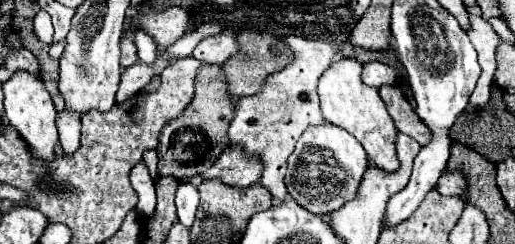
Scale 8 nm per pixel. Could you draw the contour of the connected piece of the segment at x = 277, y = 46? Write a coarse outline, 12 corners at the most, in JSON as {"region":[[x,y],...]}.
{"region":[[242,31],[222,65],[232,97],[252,95],[292,57],[270,33]]}

